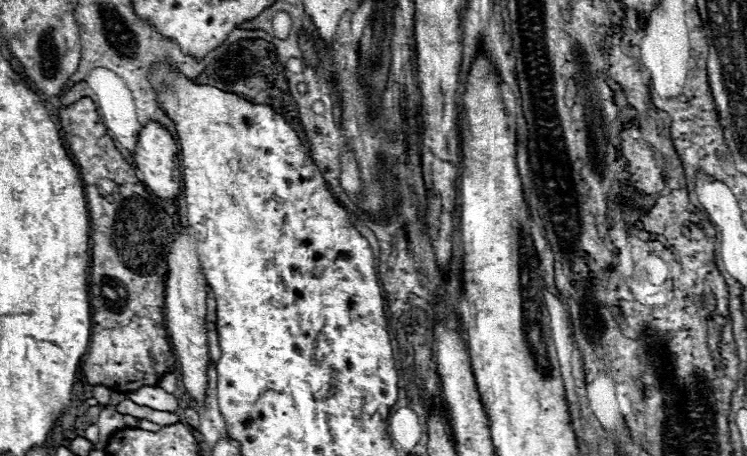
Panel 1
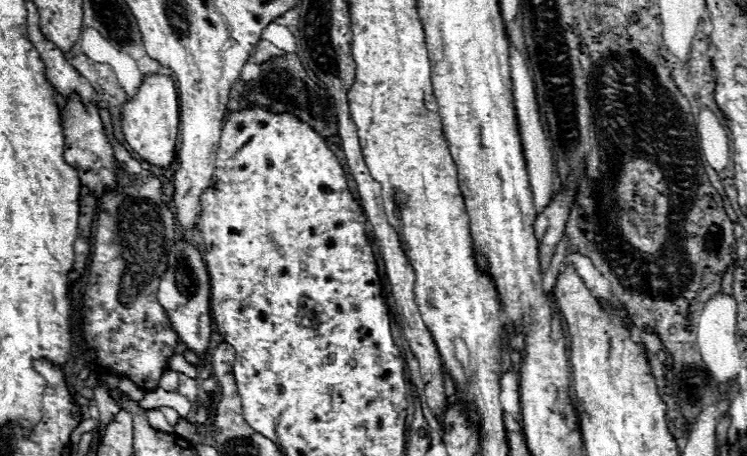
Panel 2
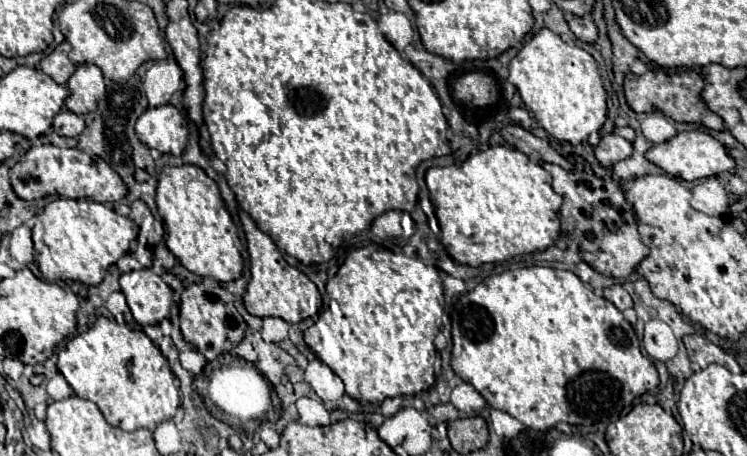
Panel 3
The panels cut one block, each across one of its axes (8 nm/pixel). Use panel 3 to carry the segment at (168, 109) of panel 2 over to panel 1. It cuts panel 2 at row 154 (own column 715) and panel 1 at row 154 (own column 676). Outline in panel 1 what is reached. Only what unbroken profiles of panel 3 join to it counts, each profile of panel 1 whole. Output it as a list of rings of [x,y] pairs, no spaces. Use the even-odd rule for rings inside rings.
[[[150,120],[148,124],[142,126],[138,142],[136,142],[136,152],[134,152],[134,164],[136,168],[142,172],[142,180],[144,184],[160,198],[176,198],[180,194],[180,162],[176,162],[178,158],[178,144],[172,138],[172,134],[162,126],[156,124],[154,120]]]

